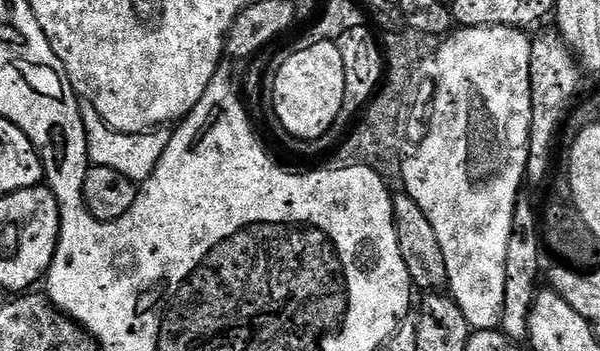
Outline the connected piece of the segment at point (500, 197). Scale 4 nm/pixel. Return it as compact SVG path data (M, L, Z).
M503 24L485 25L477 28L460 27L446 37L447 48L439 52L439 100L435 100L435 124L431 124L431 136L427 136L423 148L419 148L419 157L407 164L407 177L401 181L407 196L421 206L425 218L429 218L430 235L435 243L441 246L447 271L447 288L449 296L455 301L475 330L495 330L500 327L505 302L506 255L509 251L509 240L514 224L515 204L524 191L523 182L528 179L527 169L530 158L530 136L533 126L533 102L531 101L530 54L532 37L522 27L507 27Z

